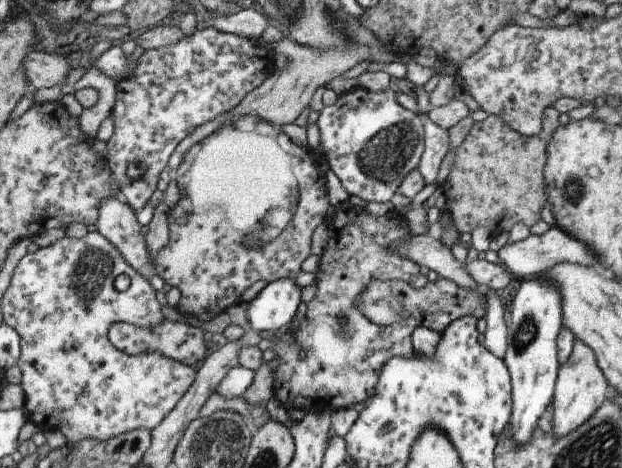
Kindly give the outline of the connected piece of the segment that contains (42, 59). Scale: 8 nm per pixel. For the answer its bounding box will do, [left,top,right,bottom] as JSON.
[25,51,70,90]

